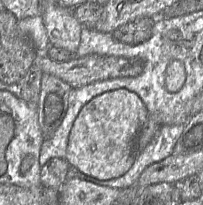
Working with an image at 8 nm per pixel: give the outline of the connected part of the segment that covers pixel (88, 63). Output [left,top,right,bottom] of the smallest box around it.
[33,50,144,89]

